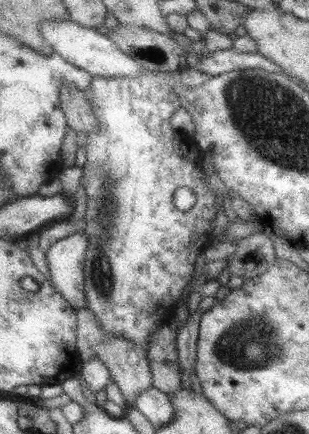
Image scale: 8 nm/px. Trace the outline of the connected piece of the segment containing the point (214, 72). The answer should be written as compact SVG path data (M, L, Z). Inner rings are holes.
M220 49L199 57L198 61L194 62L194 68L200 73L210 76L218 76L222 73L228 73L238 69L262 69L263 71L283 75L285 78L292 77L282 69L278 68L272 61L262 57L257 51L241 52L230 49Z

